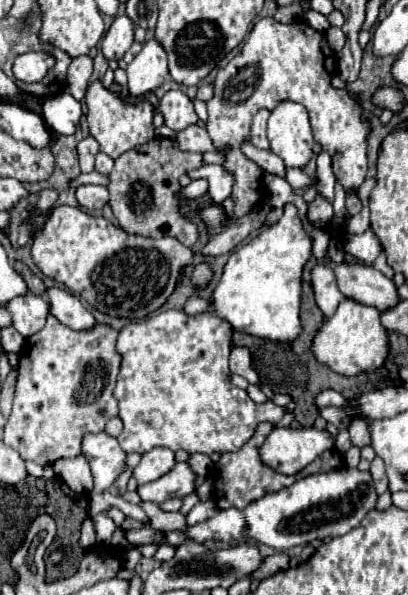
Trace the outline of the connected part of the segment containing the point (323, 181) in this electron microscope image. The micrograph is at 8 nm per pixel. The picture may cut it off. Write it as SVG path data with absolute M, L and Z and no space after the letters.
M322 151L320 155L318 155L318 175L316 175L316 179L318 179L318 185L316 185L316 189L318 189L318 193L322 193L322 195L326 195L326 197L334 197L334 173L332 173L332 159L330 159L330 155L328 155L328 151Z

